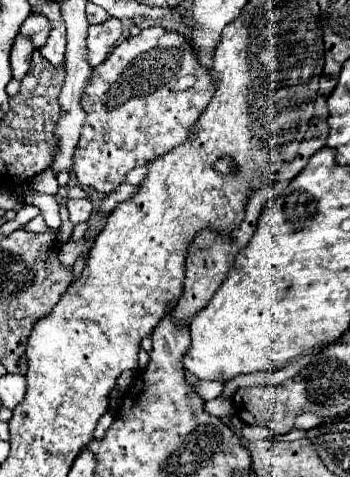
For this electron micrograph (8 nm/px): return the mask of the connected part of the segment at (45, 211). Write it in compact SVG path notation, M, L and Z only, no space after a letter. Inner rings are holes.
M28 191L26 193L26 199L24 199L28 205L36 205L40 207L40 215L44 217L46 225L48 227L60 227L62 221L60 221L60 215L58 215L58 201L56 201L56 195L48 195L48 193L40 193L40 191Z

